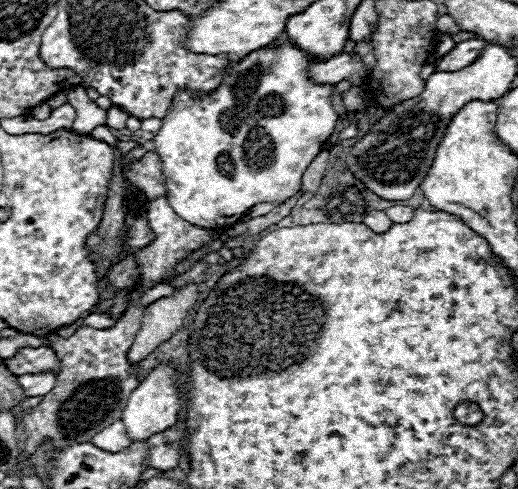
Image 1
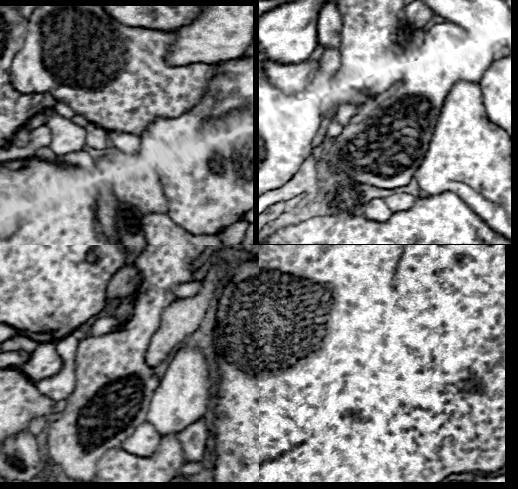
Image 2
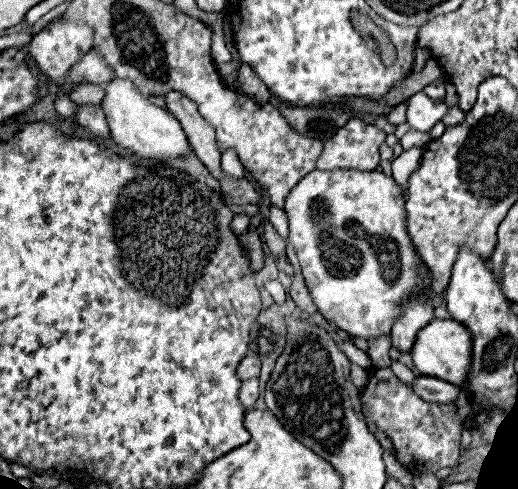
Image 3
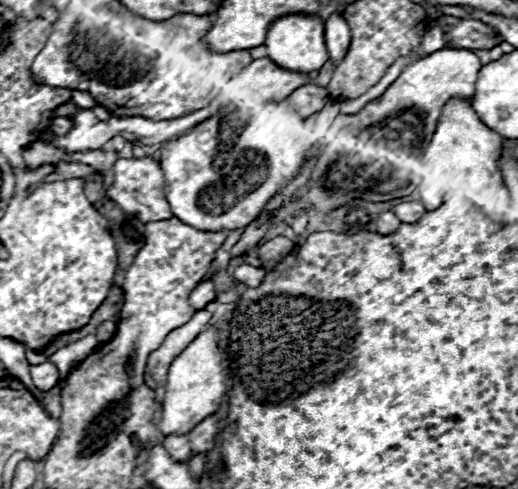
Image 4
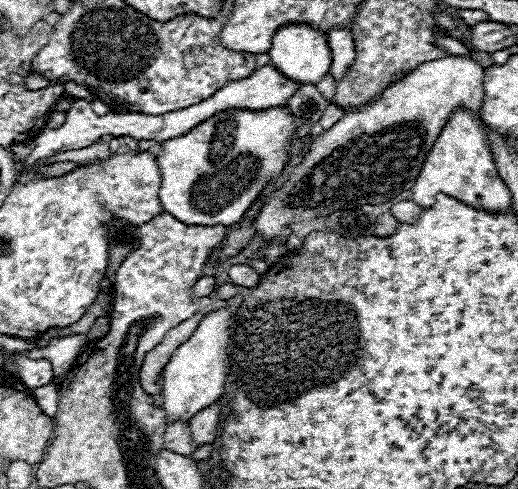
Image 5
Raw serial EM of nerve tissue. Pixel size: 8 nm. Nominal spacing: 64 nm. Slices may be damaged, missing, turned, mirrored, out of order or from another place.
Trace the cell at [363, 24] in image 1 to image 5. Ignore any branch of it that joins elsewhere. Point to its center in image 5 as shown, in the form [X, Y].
[341, 40]

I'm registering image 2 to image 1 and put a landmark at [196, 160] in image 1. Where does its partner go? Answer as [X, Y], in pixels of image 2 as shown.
[188, 164]

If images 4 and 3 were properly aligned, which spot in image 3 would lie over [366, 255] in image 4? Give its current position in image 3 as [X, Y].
[220, 339]

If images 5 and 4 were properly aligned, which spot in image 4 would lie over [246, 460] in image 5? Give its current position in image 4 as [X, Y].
[251, 463]

